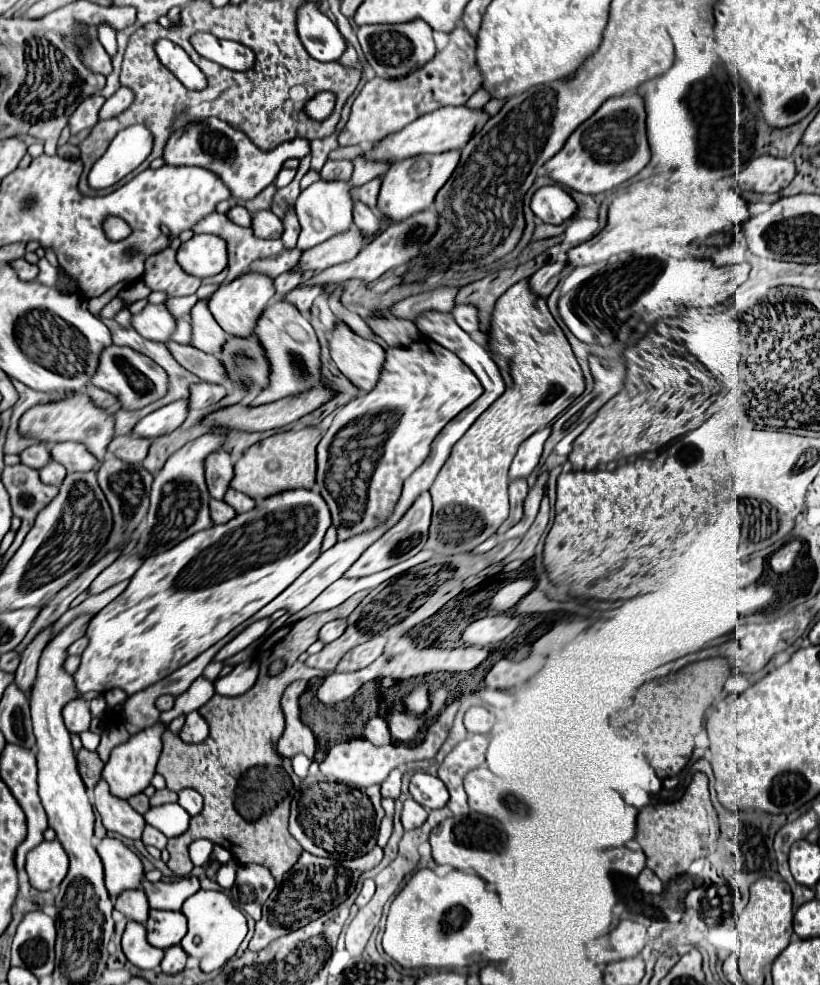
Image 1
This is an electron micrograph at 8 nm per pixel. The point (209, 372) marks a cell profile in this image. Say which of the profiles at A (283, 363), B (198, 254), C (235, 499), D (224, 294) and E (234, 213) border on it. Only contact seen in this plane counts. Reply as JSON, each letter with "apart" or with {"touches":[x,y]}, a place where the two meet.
{"A":"apart","B":"apart","C":"apart","D":"apart","E":"apart"}

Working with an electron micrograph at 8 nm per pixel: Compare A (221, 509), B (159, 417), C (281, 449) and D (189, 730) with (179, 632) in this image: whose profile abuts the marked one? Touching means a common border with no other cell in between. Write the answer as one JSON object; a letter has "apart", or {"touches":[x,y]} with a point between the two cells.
{"A":{"touches":[226,521]},"B":"apart","C":{"touches":[283,490]},"D":"apart"}

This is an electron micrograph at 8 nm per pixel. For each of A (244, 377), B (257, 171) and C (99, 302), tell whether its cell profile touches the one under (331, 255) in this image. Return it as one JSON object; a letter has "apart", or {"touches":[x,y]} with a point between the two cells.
{"A":"apart","B":"apart","C":"apart"}

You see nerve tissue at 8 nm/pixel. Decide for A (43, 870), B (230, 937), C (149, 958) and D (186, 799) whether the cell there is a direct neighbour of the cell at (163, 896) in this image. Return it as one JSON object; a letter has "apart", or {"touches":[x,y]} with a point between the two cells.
{"A":"apart","B":{"touches":[188,897]},"C":"apart","D":"apart"}

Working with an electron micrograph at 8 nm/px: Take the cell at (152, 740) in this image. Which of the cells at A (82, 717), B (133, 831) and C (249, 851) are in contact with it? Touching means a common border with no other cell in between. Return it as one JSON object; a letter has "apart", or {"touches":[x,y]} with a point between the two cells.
{"A":"apart","B":{"touches":[109,790]},"C":{"touches":[160,751]}}

